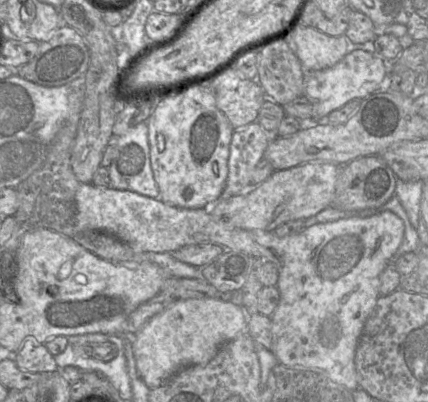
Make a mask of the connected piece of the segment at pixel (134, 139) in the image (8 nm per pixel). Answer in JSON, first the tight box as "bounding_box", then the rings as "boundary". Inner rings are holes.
{"bounding_box":[108,122,159,198],"boundary":[[[147,122],[138,123],[123,135],[112,135],[110,143],[116,145],[116,155],[108,167],[110,187],[159,198],[150,161]]]}

